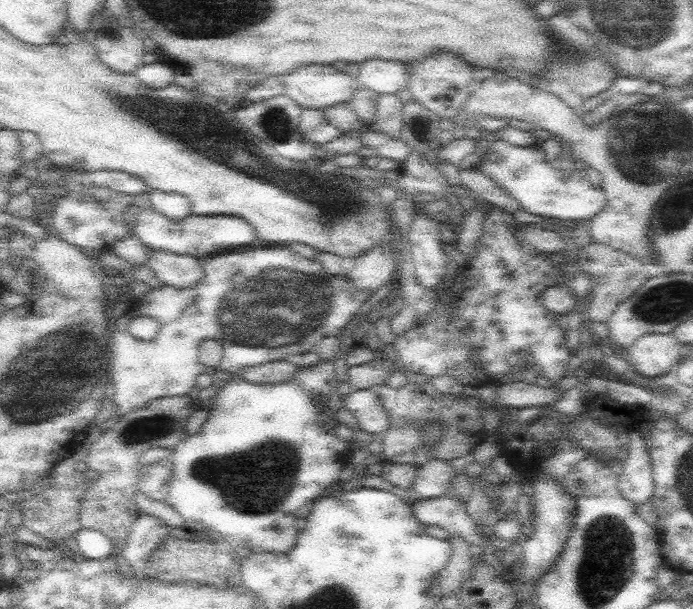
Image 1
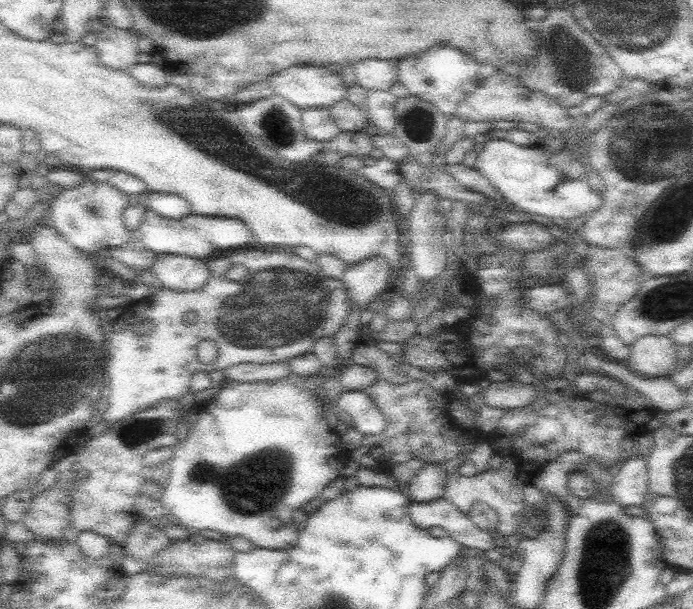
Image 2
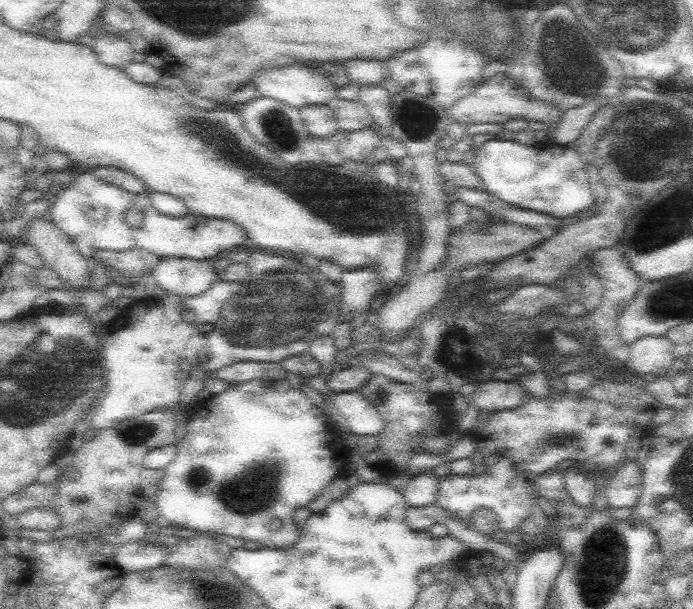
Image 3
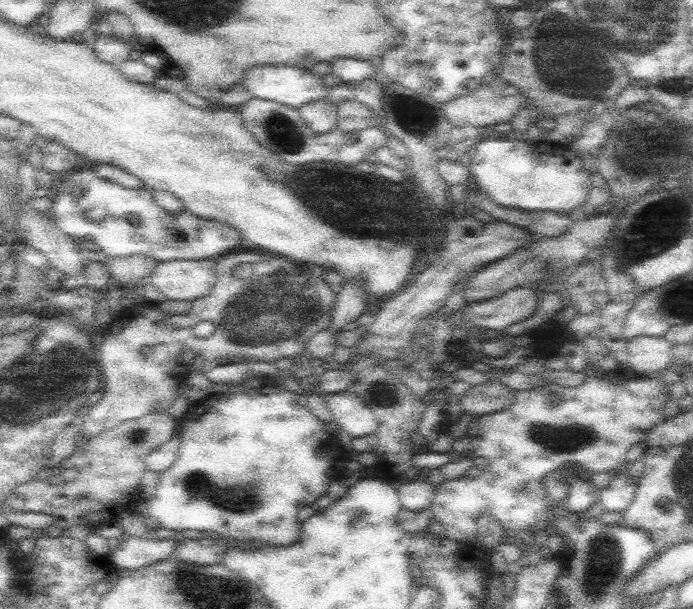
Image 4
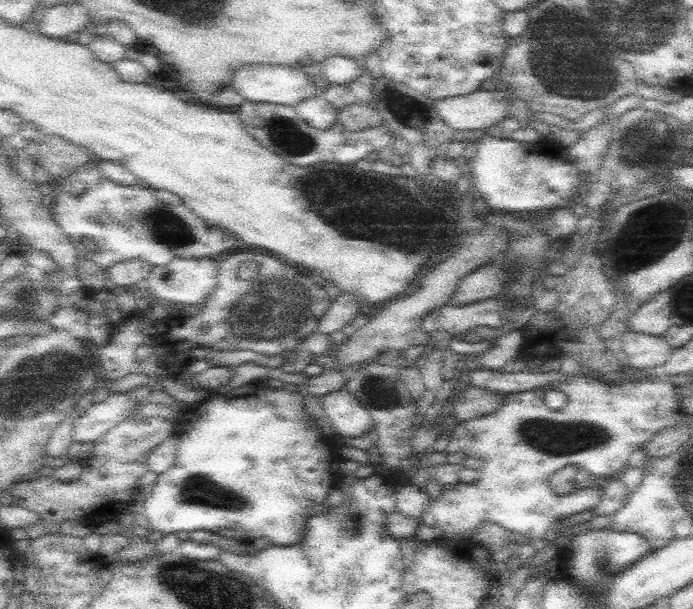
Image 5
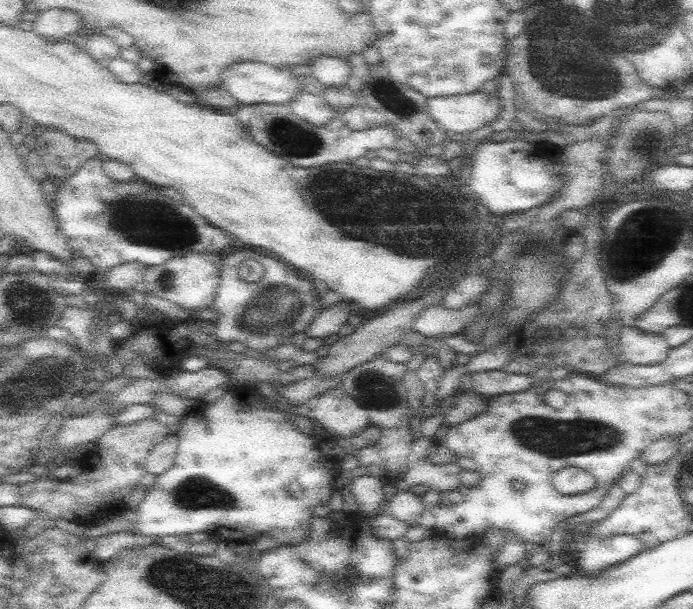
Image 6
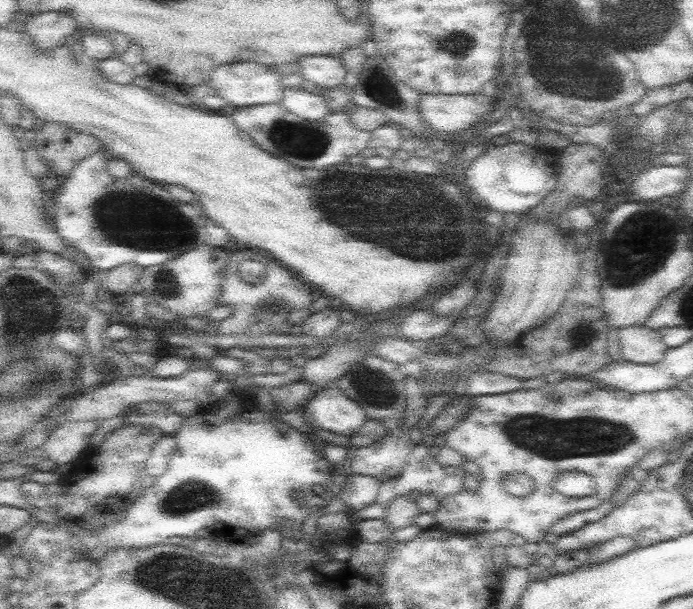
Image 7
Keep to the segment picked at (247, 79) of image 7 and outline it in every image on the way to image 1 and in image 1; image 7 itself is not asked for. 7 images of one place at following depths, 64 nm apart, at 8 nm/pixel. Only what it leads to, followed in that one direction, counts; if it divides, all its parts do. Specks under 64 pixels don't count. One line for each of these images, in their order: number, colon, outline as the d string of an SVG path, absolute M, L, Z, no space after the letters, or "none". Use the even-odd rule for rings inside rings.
1: M311 64L295 68L289 74L281 74L281 86L283 94L299 104L301 110L325 110L335 104L349 102L361 82L337 72L333 66Z
2: M315 66L285 68L281 72L275 72L275 74L267 76L261 82L269 84L269 88L273 90L273 96L283 96L287 102L295 104L299 110L305 110L305 108L331 108L333 104L343 100L345 94L347 94L347 84L341 82L339 74L335 74L329 68L315 68Z
3: M301 66L265 68L265 70L259 70L249 84L257 88L261 98L275 98L297 110L311 106L311 104L327 104L337 94L337 88L329 82L329 74L319 68L301 68Z
4: M253 66L247 70L241 80L243 88L251 92L251 98L255 100L271 100L275 104L285 104L291 108L301 108L303 104L309 104L313 100L323 100L329 96L329 88L321 84L321 76L315 76L303 68L289 68L289 66Z
5: M245 64L241 68L235 68L235 74L231 78L231 88L243 96L245 102L255 104L285 104L285 106L297 106L307 96L315 96L315 84L309 76L305 76L303 68L285 68L285 66L271 66L271 64Z
6: M241 62L233 64L219 74L219 88L229 92L237 100L239 106L251 106L251 104L287 104L301 92L301 84L297 82L297 74L301 70L291 68L275 68L271 64L261 62Z

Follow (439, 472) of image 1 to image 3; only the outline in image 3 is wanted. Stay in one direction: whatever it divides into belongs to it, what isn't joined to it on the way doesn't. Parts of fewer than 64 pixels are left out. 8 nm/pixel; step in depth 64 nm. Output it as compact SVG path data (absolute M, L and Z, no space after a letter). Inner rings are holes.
M423 472L407 482L407 486L401 490L403 502L409 508L425 508L435 502L439 492L439 480L433 476L433 472Z

